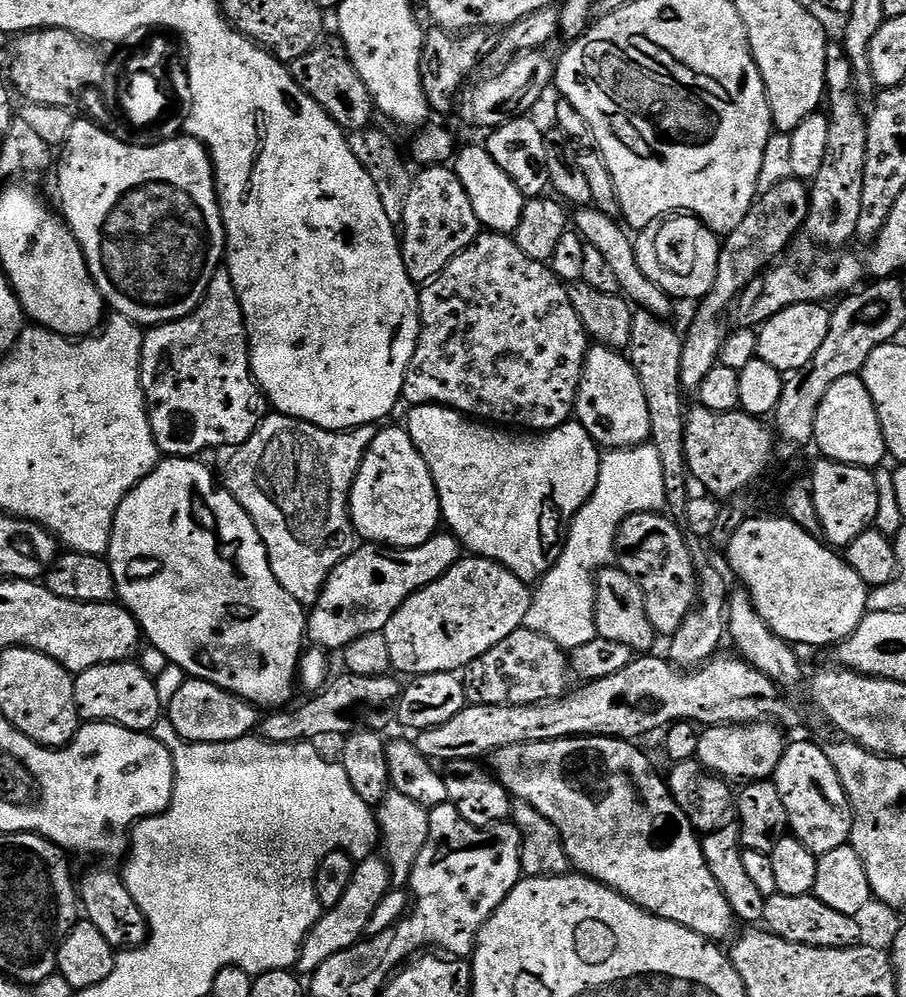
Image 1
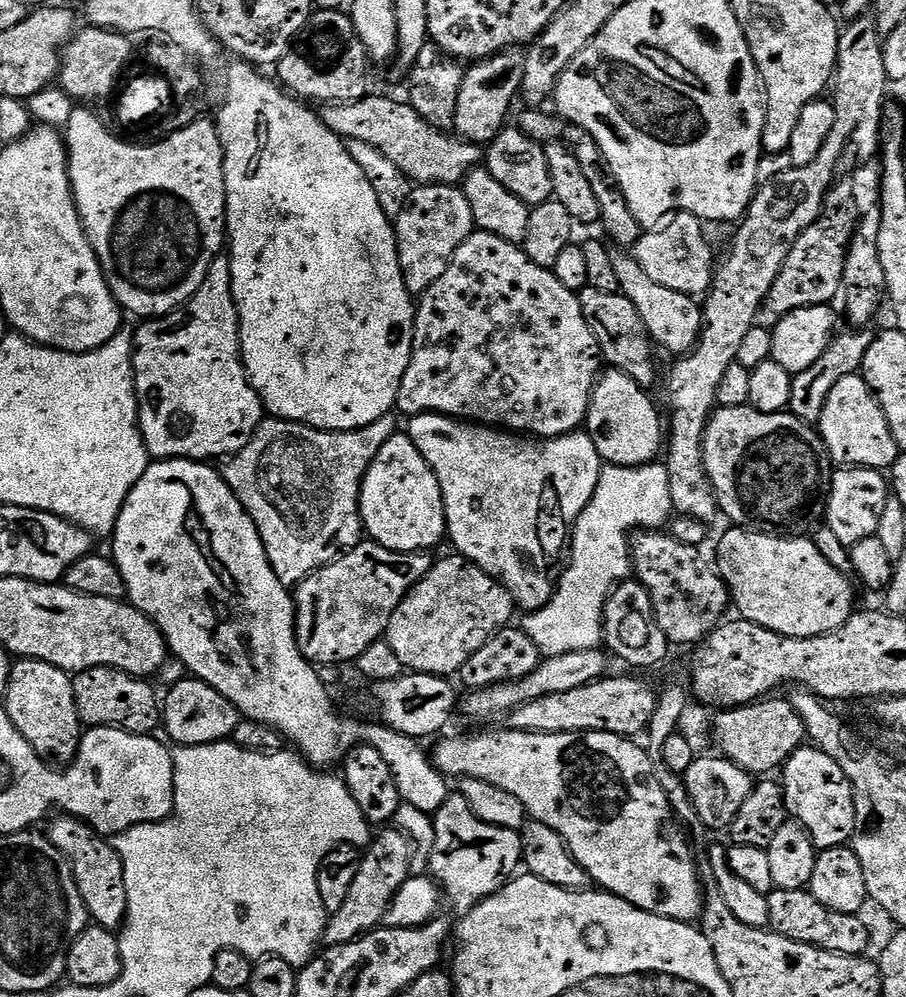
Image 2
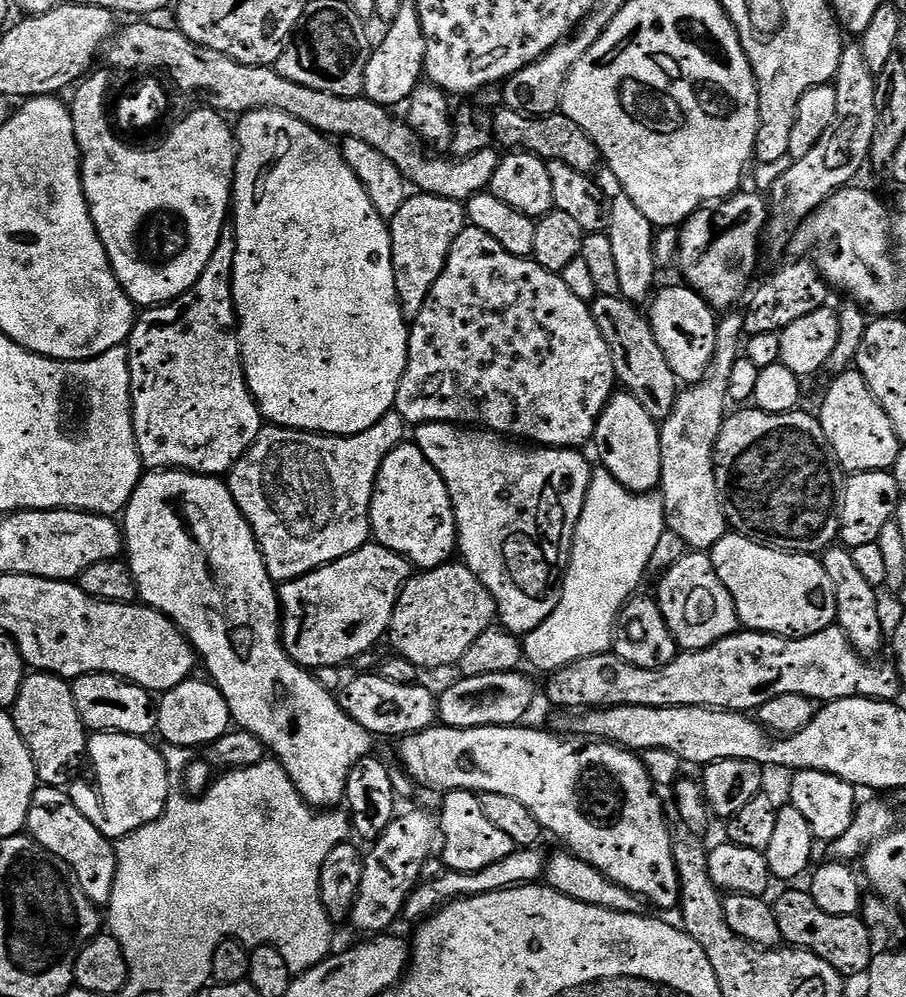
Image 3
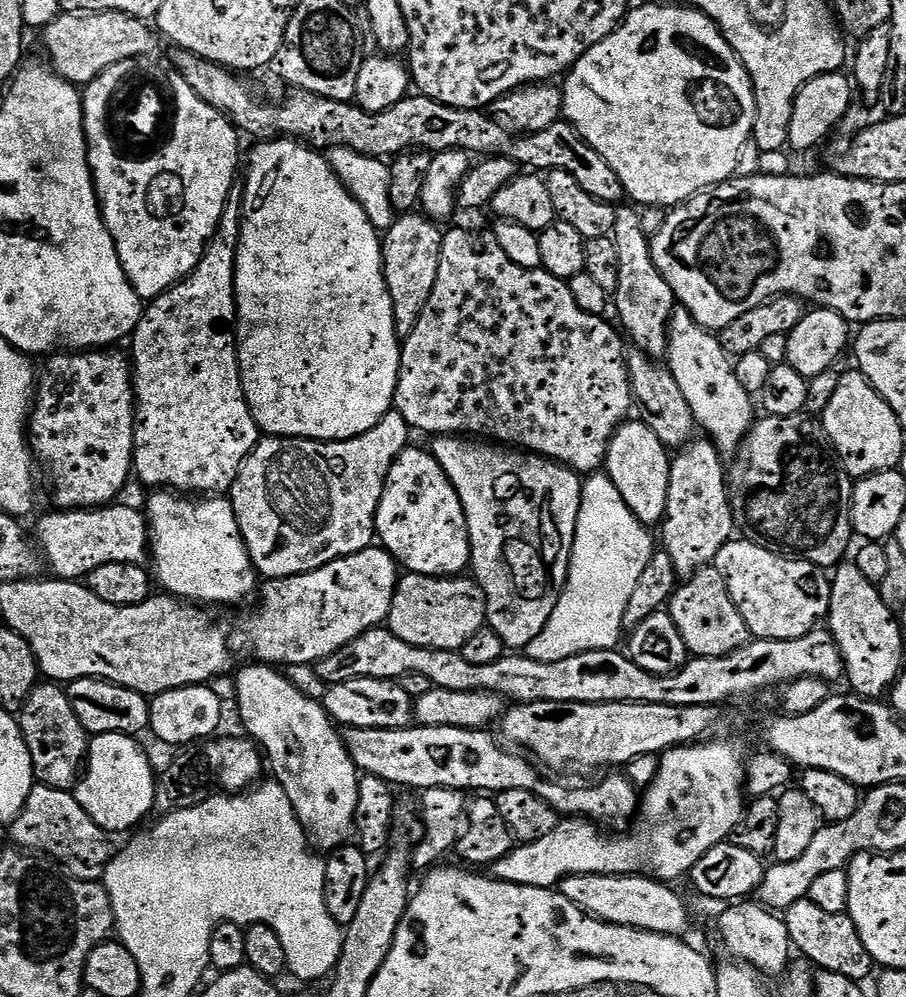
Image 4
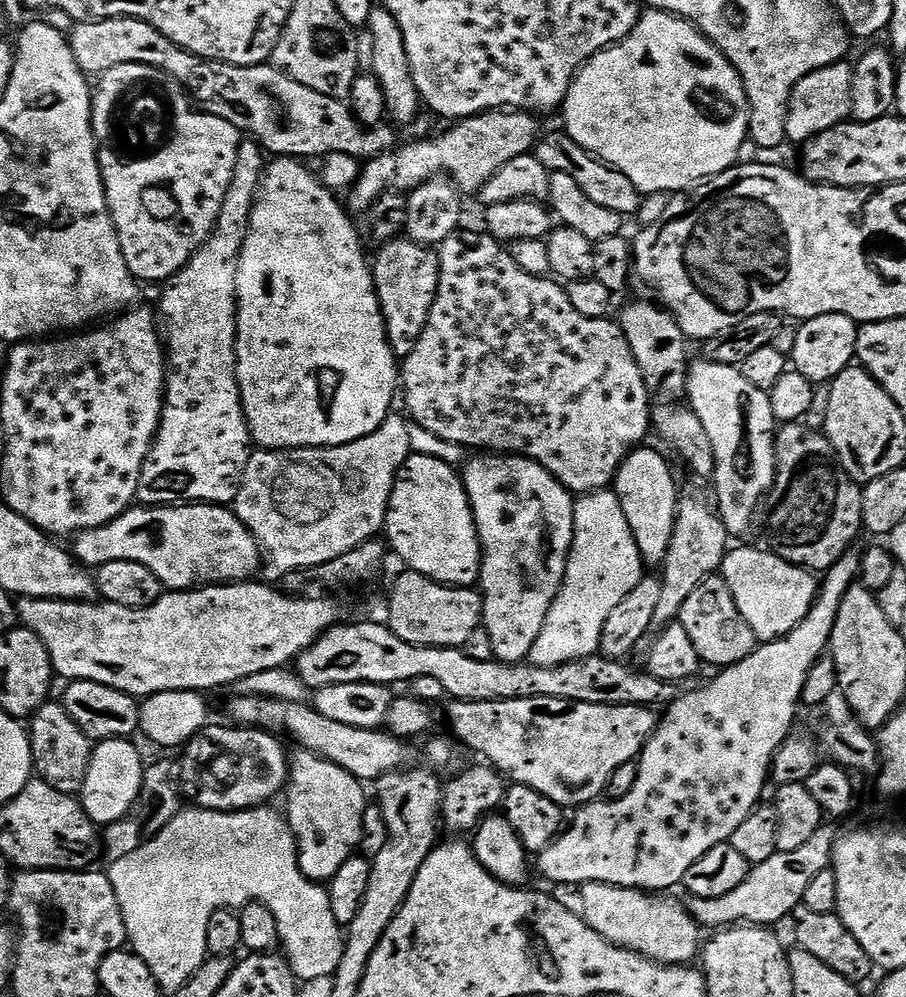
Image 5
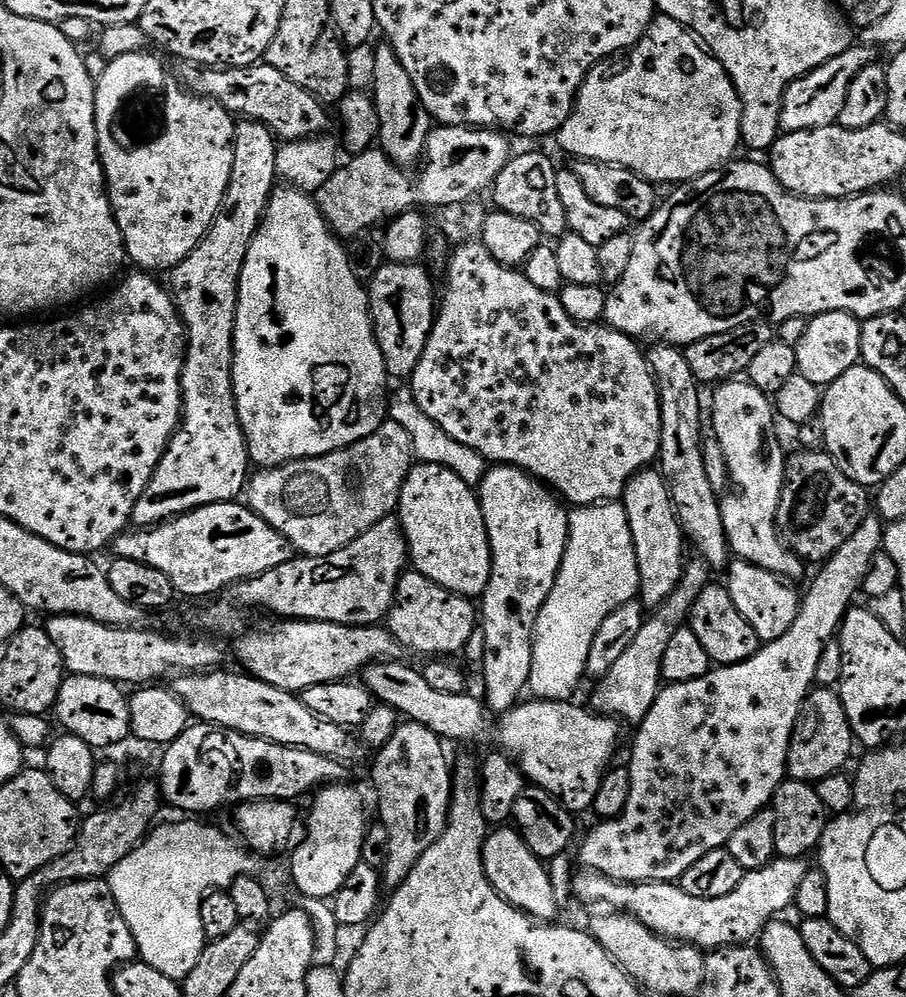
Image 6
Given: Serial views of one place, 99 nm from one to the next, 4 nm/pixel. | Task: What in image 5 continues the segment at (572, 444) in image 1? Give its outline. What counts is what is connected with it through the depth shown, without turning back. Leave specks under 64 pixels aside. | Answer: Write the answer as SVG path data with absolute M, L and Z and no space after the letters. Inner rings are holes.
M476 454L462 468L464 488L472 503L480 548L484 551L480 567L479 591L484 602L482 627L490 634L494 657L504 664L523 664L528 660L546 614L564 581L568 556L574 538L573 493L563 488L538 462L511 454Z

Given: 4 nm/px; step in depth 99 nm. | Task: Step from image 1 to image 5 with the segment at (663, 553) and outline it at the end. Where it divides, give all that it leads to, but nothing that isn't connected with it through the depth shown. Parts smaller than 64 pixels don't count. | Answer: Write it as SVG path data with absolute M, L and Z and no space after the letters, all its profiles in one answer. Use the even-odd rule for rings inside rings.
M717 574L706 578L698 590L686 598L678 617L679 624L690 634L690 642L694 642L694 650L698 650L701 661L705 665L713 664L713 669L723 670L750 658L750 654L758 641L754 630L746 626L746 618L738 614L738 605L734 603L734 594L730 594L730 586L726 586L724 577Z

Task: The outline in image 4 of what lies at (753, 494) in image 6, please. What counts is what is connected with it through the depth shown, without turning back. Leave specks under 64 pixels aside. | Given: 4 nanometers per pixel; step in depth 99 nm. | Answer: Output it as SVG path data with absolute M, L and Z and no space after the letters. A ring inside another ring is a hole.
M677 307L668 323L666 363L686 402L690 402L697 425L708 431L705 432L707 439L711 440L721 457L735 457L754 423L754 396L742 386L742 382L738 382L733 357L720 344L719 335L700 325L685 308Z

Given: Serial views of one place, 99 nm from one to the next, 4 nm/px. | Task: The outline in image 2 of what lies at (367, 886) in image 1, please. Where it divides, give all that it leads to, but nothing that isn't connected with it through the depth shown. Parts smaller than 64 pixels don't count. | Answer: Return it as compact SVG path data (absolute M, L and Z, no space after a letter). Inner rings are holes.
M399 830L391 831L384 832L381 836L379 833L372 843L363 849L358 874L350 885L350 895L346 897L342 910L329 915L323 936L325 945L352 944L383 925L384 915L398 886L402 886L402 882L406 882L413 871L412 864L408 861L408 852L404 849L406 836Z

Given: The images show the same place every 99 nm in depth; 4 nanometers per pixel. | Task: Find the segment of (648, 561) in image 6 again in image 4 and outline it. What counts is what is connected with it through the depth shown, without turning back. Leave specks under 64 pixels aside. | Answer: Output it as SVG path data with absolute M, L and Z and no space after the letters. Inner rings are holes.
M632 418L617 428L608 442L606 475L618 486L618 494L645 526L659 525L666 514L666 494L670 490L672 462L669 449L658 442L658 434L639 419Z

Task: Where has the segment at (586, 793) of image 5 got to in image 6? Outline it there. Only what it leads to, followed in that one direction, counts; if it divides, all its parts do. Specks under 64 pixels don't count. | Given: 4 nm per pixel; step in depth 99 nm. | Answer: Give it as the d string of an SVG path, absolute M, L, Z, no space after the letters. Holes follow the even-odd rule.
M399 659L381 660L380 663L365 668L362 673L362 683L372 691L373 697L383 707L393 708L413 724L426 726L445 742L476 740L483 734L484 727L488 724L489 713L479 699L476 701L471 694L442 694L433 690L419 667L411 668L408 664L400 663ZM535 698L529 701L517 704L499 717L499 747L516 761L535 787L549 792L569 812L587 813L605 772L613 763L612 755L620 744L621 725L613 717L593 714L587 707L579 708L576 702Z

